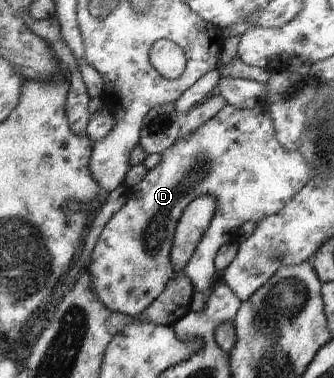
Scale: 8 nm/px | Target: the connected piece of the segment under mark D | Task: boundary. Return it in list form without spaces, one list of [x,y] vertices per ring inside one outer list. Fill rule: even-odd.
[[[261,103],[261,104],[260,104],[260,105],[258,105],[258,106],[256,106],[256,108],[252,108],[252,110],[248,110],[248,109],[238,109],[238,108],[234,108],[234,106],[232,106],[232,105],[228,105],[228,104],[227,104],[227,105],[226,105],[226,106],[224,106],[224,108],[222,108],[222,110],[220,110],[220,112],[218,112],[218,114],[215,114],[215,115],[214,115],[214,116],[213,116],[213,117],[212,117],[212,118],[210,118],[210,120],[208,120],[208,122],[204,122],[204,124],[202,124],[202,126],[200,126],[200,128],[198,128],[198,130],[196,130],[196,132],[192,132],[192,134],[188,134],[188,136],[184,136],[184,138],[178,138],[178,139],[177,139],[177,140],[176,140],[176,142],[174,142],[174,144],[173,144],[173,145],[172,145],[172,146],[170,146],[170,148],[167,148],[167,149],[166,149],[166,150],[164,150],[164,152],[162,152],[162,154],[161,154],[161,156],[160,156],[160,158],[161,158],[161,159],[160,159],[160,162],[159,162],[159,163],[158,163],[158,164],[157,164],[157,165],[156,165],[156,166],[154,166],[154,168],[151,168],[151,169],[150,169],[150,170],[149,170],[149,171],[148,171],[148,172],[147,172],[147,173],[146,173],[146,175],[145,175],[145,178],[144,178],[144,179],[142,179],[142,180],[141,180],[141,181],[140,181],[140,182],[139,182],[139,183],[138,183],[138,184],[137,184],[137,185],[136,185],[136,186],[134,186],[134,187],[133,187],[133,188],[131,188],[131,189],[127,189],[127,190],[126,190],[126,192],[125,192],[125,198],[126,198],[126,202],[125,202],[125,203],[124,203],[124,204],[123,204],[123,205],[122,205],[122,207],[121,207],[121,208],[120,208],[120,209],[119,209],[119,210],[118,210],[118,211],[117,211],[117,212],[115,212],[115,213],[114,213],[114,214],[113,214],[113,215],[112,215],[112,216],[111,216],[111,217],[110,217],[110,219],[109,219],[109,220],[108,220],[108,222],[107,222],[107,223],[106,223],[106,225],[105,225],[105,226],[104,226],[104,228],[103,228],[103,230],[102,230],[102,233],[101,233],[101,234],[100,234],[100,236],[99,236],[99,238],[98,238],[98,240],[97,240],[97,242],[96,242],[96,244],[95,244],[95,246],[94,246],[94,249],[93,249],[93,252],[92,252],[92,254],[91,254],[91,256],[90,256],[90,258],[91,258],[91,260],[90,260],[90,265],[89,265],[89,267],[88,267],[88,269],[87,269],[87,271],[88,271],[88,274],[90,274],[90,282],[92,282],[92,290],[93,290],[93,291],[94,291],[94,294],[96,294],[96,296],[97,296],[97,297],[98,297],[98,300],[100,300],[100,302],[103,302],[103,303],[104,303],[104,306],[106,306],[106,308],[109,308],[109,309],[110,309],[110,310],[112,310],[112,312],[120,312],[120,313],[121,313],[121,314],[124,314],[124,315],[126,315],[126,316],[130,316],[130,318],[136,318],[136,316],[138,316],[138,314],[142,314],[142,312],[144,312],[144,310],[146,310],[146,308],[148,308],[148,306],[150,306],[150,304],[152,304],[152,302],[154,302],[154,300],[156,300],[156,298],[158,298],[158,296],[160,296],[160,294],[162,294],[162,292],[164,292],[164,290],[165,290],[165,288],[166,288],[166,286],[167,286],[167,285],[168,285],[168,284],[169,284],[169,283],[170,283],[170,282],[171,282],[171,281],[172,281],[172,278],[176,278],[176,276],[178,276],[178,274],[180,274],[180,276],[188,276],[188,278],[190,278],[190,280],[191,280],[191,282],[192,282],[192,286],[193,286],[193,287],[194,287],[194,290],[195,290],[195,292],[206,292],[206,290],[208,290],[208,288],[210,288],[210,286],[211,286],[211,285],[212,285],[212,283],[213,283],[213,282],[214,282],[214,276],[216,276],[216,268],[214,268],[214,258],[216,258],[216,254],[218,254],[218,250],[220,250],[220,248],[222,248],[222,246],[224,246],[224,245],[225,245],[225,244],[233,244],[233,243],[234,243],[234,242],[239,242],[239,240],[238,240],[238,239],[239,239],[239,238],[238,238],[238,232],[239,232],[239,231],[240,231],[240,228],[241,228],[241,227],[242,227],[242,226],[243,226],[243,224],[244,224],[244,223],[245,223],[245,222],[248,222],[248,221],[250,221],[250,222],[254,222],[254,224],[256,224],[256,225],[257,225],[257,224],[258,224],[258,223],[259,223],[259,222],[262,222],[262,220],[264,220],[264,218],[268,218],[268,217],[269,217],[269,216],[274,216],[274,215],[275,215],[275,214],[278,214],[278,212],[280,212],[280,210],[284,210],[284,206],[286,206],[286,204],[288,204],[288,202],[290,202],[290,200],[292,200],[292,198],[294,198],[294,197],[295,197],[295,196],[296,196],[296,195],[297,195],[297,194],[298,194],[298,193],[299,193],[299,192],[300,192],[300,191],[301,191],[301,190],[302,190],[302,189],[303,189],[303,188],[304,188],[304,187],[305,187],[305,186],[306,186],[306,185],[307,185],[307,183],[308,183],[308,182],[309,182],[309,181],[310,181],[310,180],[311,180],[311,179],[312,179],[312,174],[314,174],[314,170],[312,170],[312,168],[310,168],[310,166],[308,166],[308,162],[306,162],[306,160],[304,160],[304,156],[302,156],[302,153],[301,153],[301,152],[300,152],[300,151],[299,151],[299,150],[294,150],[294,151],[292,151],[292,152],[290,152],[290,150],[286,150],[286,148],[284,148],[284,146],[282,146],[282,144],[280,144],[280,142],[278,142],[278,140],[276,140],[276,132],[275,132],[275,130],[274,130],[274,125],[273,125],[273,120],[272,120],[272,118],[271,118],[271,116],[270,116],[270,113],[269,113],[269,111],[268,111],[268,107],[267,107],[267,106],[266,106],[266,104],[264,104],[264,103]],[[201,196],[212,196],[212,198],[214,198],[214,200],[216,200],[216,210],[214,210],[214,216],[212,216],[212,220],[210,220],[210,224],[208,224],[208,228],[206,228],[206,232],[204,232],[204,234],[202,234],[202,238],[200,238],[200,242],[198,242],[198,244],[197,244],[197,247],[196,247],[196,250],[195,250],[195,251],[194,251],[194,254],[193,254],[193,255],[192,255],[192,256],[191,256],[191,257],[190,257],[190,260],[189,260],[189,261],[188,261],[188,264],[186,264],[186,268],[182,268],[182,270],[180,270],[180,272],[178,272],[178,274],[176,274],[176,272],[174,272],[174,266],[172,266],[172,261],[171,261],[171,248],[172,248],[172,245],[173,245],[173,240],[174,240],[174,235],[175,235],[175,230],[176,230],[176,227],[177,227],[177,224],[178,224],[178,221],[179,221],[179,220],[180,220],[180,218],[182,218],[182,213],[183,213],[183,212],[184,212],[184,210],[186,210],[186,207],[187,207],[187,206],[188,206],[188,205],[189,205],[189,204],[190,204],[190,202],[192,202],[192,201],[193,201],[193,200],[196,200],[196,198],[200,198],[200,197],[201,197]]]

